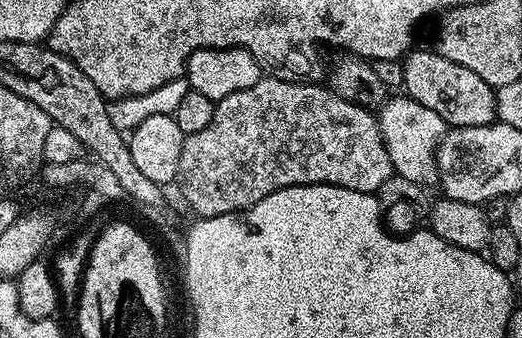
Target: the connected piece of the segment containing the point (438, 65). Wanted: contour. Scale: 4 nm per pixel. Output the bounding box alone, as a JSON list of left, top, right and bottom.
[402,48,498,127]

